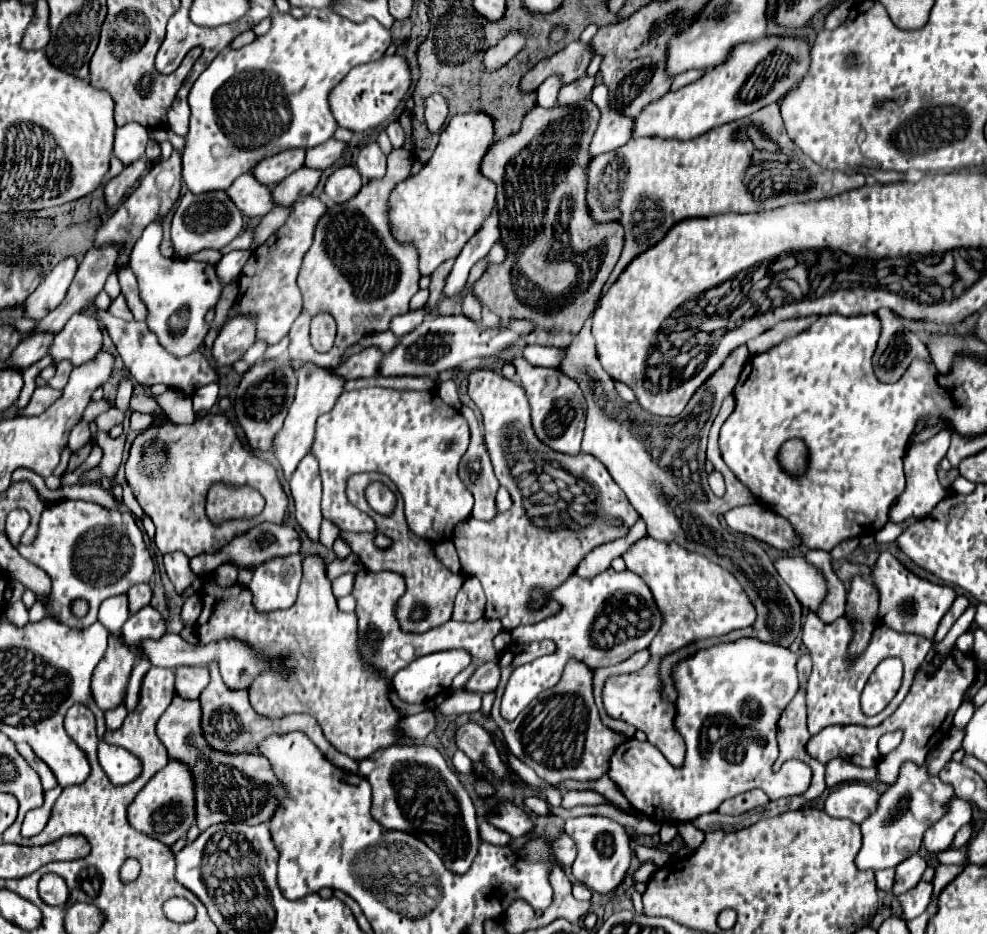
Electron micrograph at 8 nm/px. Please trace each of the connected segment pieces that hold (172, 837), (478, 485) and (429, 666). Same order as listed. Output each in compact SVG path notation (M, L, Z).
M169 760L169 764L157 772L135 796L135 800L129 804L129 824L169 846L193 826L193 780L181 762Z
M463 406L461 414L469 422L471 428L471 442L467 452L459 462L459 474L469 492L475 498L475 506L471 516L477 520L493 520L497 514L495 508L495 494L499 490L499 480L493 472L489 454L481 448L481 436L477 436L477 416L471 408Z
M447 650L447 652L435 652L435 654L427 654L421 656L417 660L413 660L413 664L405 666L401 672L397 672L397 676L393 678L393 686L395 692L401 700L405 702L427 702L433 700L437 694L443 694L449 690L451 680L471 664L471 656L465 650Z

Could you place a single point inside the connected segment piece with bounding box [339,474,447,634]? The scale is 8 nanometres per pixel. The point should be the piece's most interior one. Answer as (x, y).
(412, 557)

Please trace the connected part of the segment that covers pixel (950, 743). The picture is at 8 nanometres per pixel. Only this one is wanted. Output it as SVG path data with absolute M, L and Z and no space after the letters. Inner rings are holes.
M951 728L951 734L949 734L937 748L933 748L933 752L929 752L927 760L929 760L929 770L931 770L933 774L937 774L937 772L951 760L951 754L961 748L963 736L965 736L965 730Z

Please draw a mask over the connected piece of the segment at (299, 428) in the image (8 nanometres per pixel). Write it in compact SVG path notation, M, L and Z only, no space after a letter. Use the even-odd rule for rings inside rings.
M307 362L297 372L297 378L299 378L299 384L297 384L295 400L293 400L293 404L289 408L289 414L287 414L281 430L273 438L273 448L271 448L275 458L277 458L277 462L281 464L283 476L287 480L295 472L297 464L309 454L309 444L313 442L313 428L315 428L317 418L333 408L333 404L337 402L337 398L343 392L343 384L345 384L345 380L341 380L339 376L331 376L331 370L319 368L319 366L311 364L311 362Z

